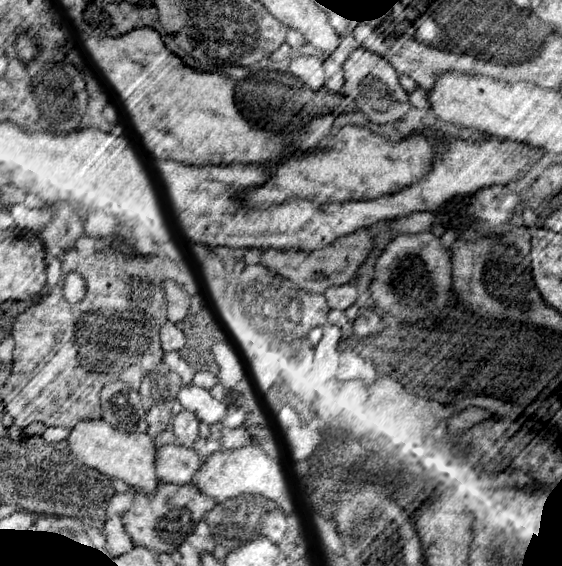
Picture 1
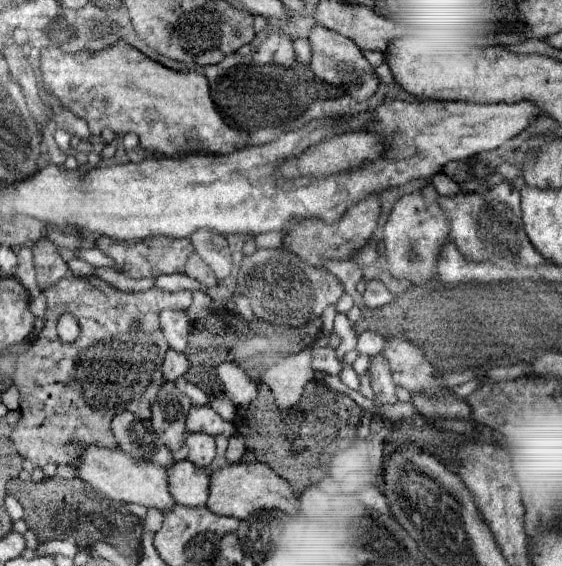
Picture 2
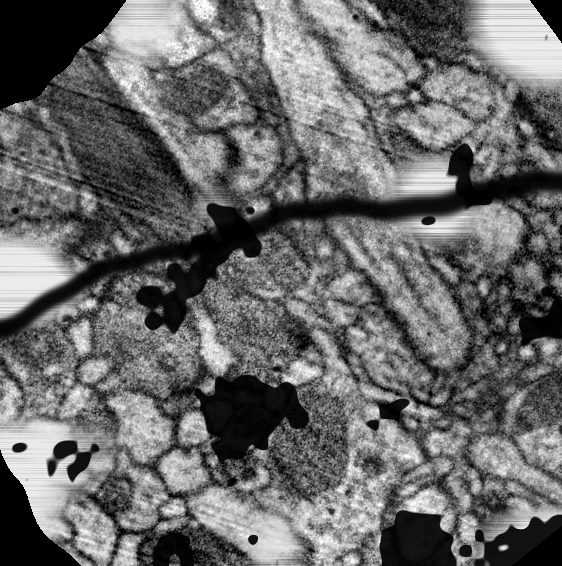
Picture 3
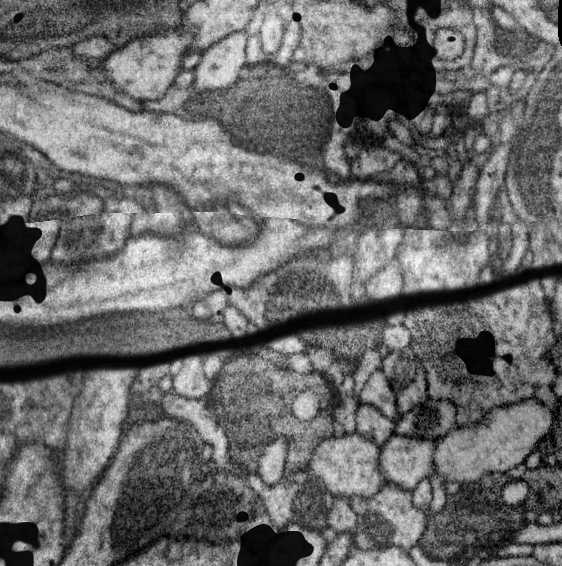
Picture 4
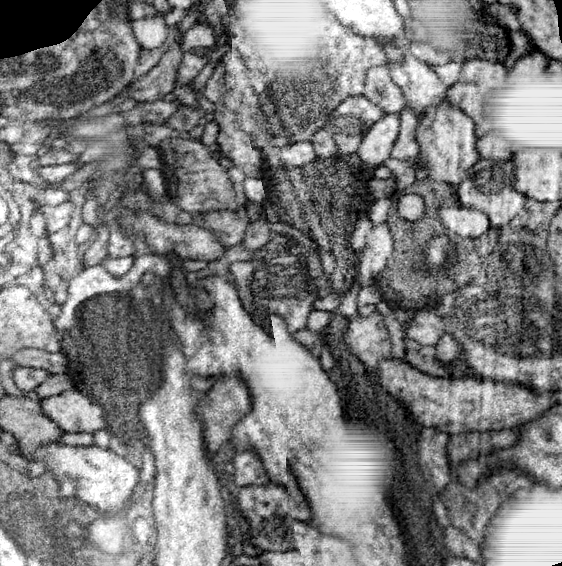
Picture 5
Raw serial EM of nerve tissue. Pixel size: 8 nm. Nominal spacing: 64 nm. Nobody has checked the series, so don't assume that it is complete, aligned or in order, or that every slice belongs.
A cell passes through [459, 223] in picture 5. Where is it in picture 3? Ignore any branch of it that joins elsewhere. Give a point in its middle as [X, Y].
[90, 371]

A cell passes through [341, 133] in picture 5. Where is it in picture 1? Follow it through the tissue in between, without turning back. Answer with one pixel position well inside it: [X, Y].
[159, 390]

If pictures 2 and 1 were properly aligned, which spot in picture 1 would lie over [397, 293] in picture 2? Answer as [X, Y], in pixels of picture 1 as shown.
[388, 320]

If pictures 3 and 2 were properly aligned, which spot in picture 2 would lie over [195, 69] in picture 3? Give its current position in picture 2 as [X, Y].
[515, 214]

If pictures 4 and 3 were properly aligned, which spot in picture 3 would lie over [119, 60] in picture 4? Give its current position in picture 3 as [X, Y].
[378, 44]

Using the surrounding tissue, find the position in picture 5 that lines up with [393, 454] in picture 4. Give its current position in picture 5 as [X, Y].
[426, 111]

